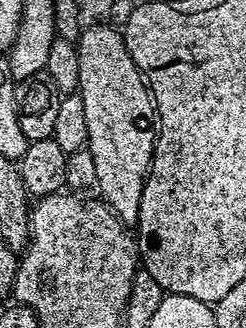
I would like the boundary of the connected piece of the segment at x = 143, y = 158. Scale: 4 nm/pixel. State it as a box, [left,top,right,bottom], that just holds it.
[76,24,158,226]

